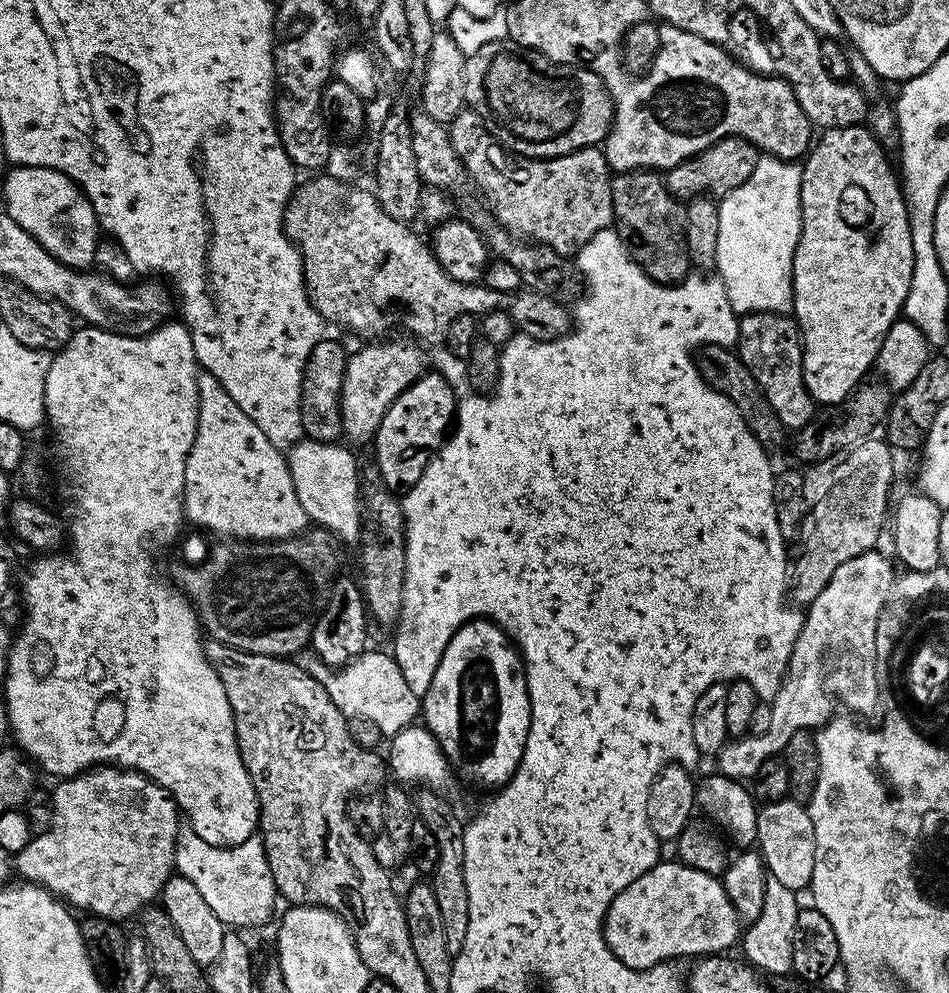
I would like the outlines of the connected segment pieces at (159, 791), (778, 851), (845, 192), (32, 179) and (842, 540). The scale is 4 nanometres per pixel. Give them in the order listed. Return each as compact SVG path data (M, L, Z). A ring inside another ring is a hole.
M97 766L88 769L87 772L79 772L76 776L61 779L56 792L51 793L52 820L50 830L33 835L32 841L20 852L15 853L14 868L21 872L25 881L31 882L41 888L48 889L61 901L67 902L73 909L88 908L93 916L105 916L108 920L124 922L127 916L135 917L145 906L151 905L159 897L160 891L169 876L173 875L176 863L176 838L182 831L182 816L176 806L176 801L160 784L143 776L140 772L125 770L119 766Z
M791 798L764 804L758 811L756 844L771 879L782 882L782 886L797 894L811 885L814 874L814 822L810 822L805 805Z
M859 124L845 128L826 128L815 137L814 143L809 147L802 160L800 170L800 237L798 238L798 246L794 250L794 262L792 263L791 315L800 330L800 343L804 346L802 370L804 371L806 390L812 395L813 401L820 406L842 402L859 386L861 380L873 371L876 355L890 330L890 326L896 320L901 319L902 309L910 290L910 278L914 274L914 242L908 221L908 201L904 199L901 183L898 181L897 175L895 178L892 174L892 166L879 143L881 144L881 141L875 132Z
M12 166L7 170L9 172L4 180L3 211L7 212L10 218L14 218L14 222L18 222L18 226L22 226L26 234L33 236L55 260L61 260L68 268L91 269L96 258L96 245L102 239L102 229L96 223L96 215L90 202L84 197L84 191L66 174L53 168Z
M869 438L861 440L860 443L850 446L846 450L842 450L830 458L819 460L819 462L811 465L811 467L804 472L804 493L806 494L806 502L808 503L809 510L808 513L804 515L804 521L800 527L800 538L798 541L800 557L798 557L797 560L795 557L794 567L790 572L790 600L793 605L807 606L812 604L814 598L818 598L818 594L822 594L822 590L825 590L827 583L830 582L830 578L834 575L834 570L838 570L838 566L842 566L843 564L851 564L859 561L861 558L867 557L876 547L879 532L886 528L886 519L890 514L890 500L888 504L888 495L892 492L892 455L894 455L894 452L883 439L880 439L881 441L876 439L877 438Z

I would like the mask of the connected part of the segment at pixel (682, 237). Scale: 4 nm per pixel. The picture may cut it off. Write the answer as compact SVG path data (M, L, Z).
M656 170L618 172L612 178L612 218L616 233L634 262L650 279L659 284L679 284L690 275L692 259L686 246L686 210L684 204L670 194L664 185L664 176Z

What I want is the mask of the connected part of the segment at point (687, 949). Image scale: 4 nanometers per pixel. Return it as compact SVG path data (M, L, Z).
M658 862L642 878L634 878L610 902L604 919L604 937L610 950L626 966L641 970L651 970L675 956L703 958L727 953L724 951L741 936L742 921L723 883L679 862Z

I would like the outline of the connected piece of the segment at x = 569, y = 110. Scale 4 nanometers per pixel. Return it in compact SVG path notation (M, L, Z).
M507 38L503 40L492 41L482 46L466 56L464 62L464 103L471 111L482 118L486 130L491 134L499 144L512 154L519 154L524 158L551 158L554 156L565 156L571 152L577 152L580 148L590 148L603 145L608 132L612 128L612 99L608 93L608 88L589 68L576 68L573 64L556 64L550 58L546 58L541 52L534 52L531 48L523 48L521 44L516 44Z

